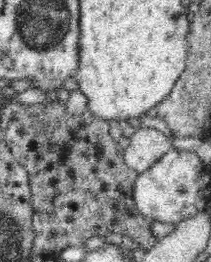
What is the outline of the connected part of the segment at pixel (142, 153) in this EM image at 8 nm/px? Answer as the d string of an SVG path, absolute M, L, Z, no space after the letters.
M140 127L128 139L129 146L124 149L124 161L138 173L147 170L162 154L173 148L172 140L155 128Z

